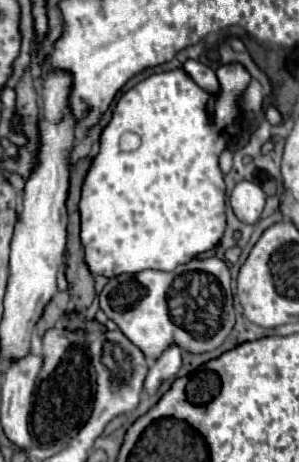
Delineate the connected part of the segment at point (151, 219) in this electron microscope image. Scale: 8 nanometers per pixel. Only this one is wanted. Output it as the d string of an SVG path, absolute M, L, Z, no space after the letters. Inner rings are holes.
M240 63L220 65L216 75L220 91L216 93L214 125L208 123L204 111L210 93L198 87L182 69L150 75L120 97L112 121L102 131L100 153L94 157L92 169L82 185L80 237L86 263L94 275L116 277L122 273L140 273L144 269L172 271L194 255L212 249L222 239L226 229L226 187L218 171L218 157L228 147L226 129L242 117L240 99L252 77Z

